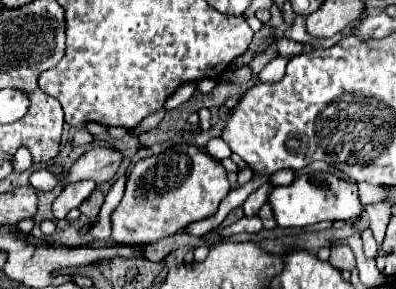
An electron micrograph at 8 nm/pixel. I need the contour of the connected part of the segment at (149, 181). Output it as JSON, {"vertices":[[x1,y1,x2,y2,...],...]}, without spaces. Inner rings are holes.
{"vertices":[[182,142,158,156,134,164,122,202,112,214,112,240,118,244,152,244,184,230,186,224,208,218,230,192,226,168,202,148]]}

